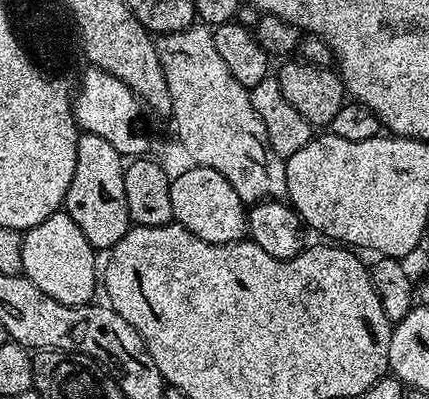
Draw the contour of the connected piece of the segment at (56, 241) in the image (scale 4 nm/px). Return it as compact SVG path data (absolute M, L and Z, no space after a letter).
M58 211L24 233L23 276L28 277L38 291L50 295L50 299L63 305L86 305L95 298L92 296L98 293L96 257L98 253L93 249L90 239L82 235L78 223L74 223L74 219L70 219L66 212Z

